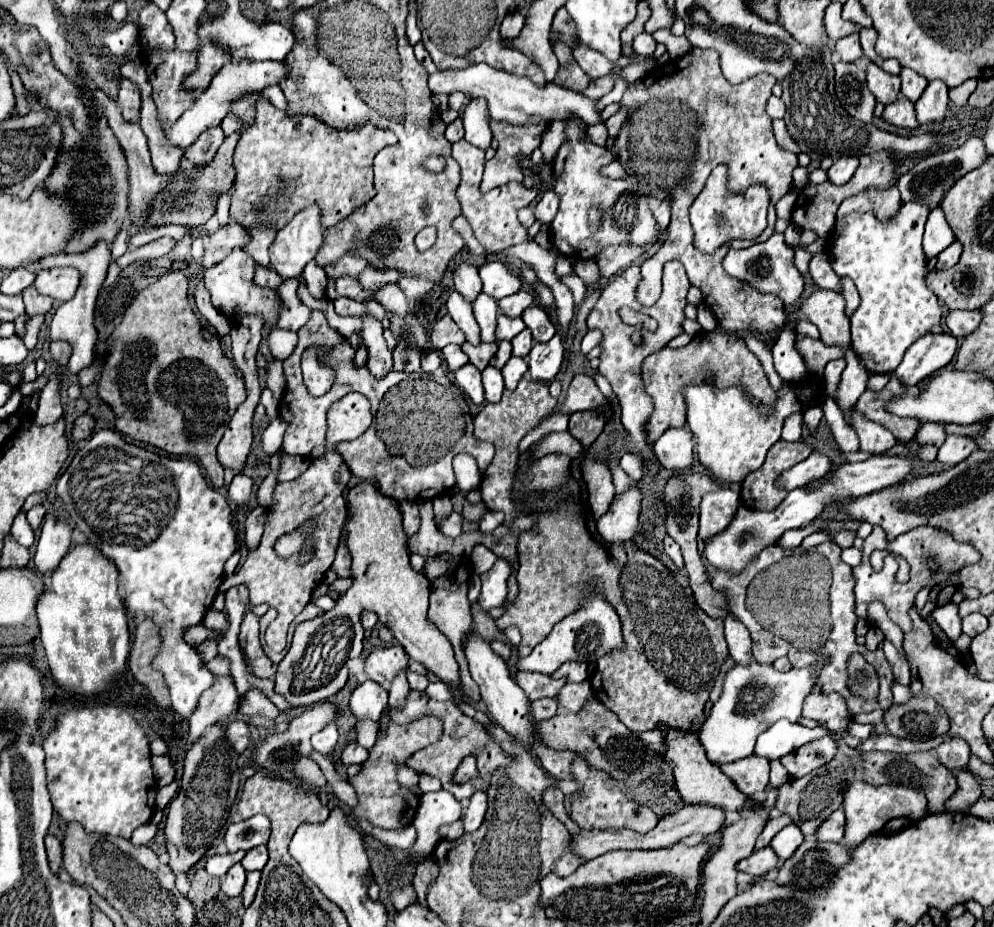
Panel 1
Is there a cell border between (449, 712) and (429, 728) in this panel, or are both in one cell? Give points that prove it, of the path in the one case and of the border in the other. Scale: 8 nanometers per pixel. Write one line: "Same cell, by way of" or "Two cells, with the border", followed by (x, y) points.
Two cells, with the border (402, 725), (417, 722), (425, 717), (436, 717), (437, 721), (441, 721), (440, 739), (426, 746), (423, 750), (418, 750), (416, 753)

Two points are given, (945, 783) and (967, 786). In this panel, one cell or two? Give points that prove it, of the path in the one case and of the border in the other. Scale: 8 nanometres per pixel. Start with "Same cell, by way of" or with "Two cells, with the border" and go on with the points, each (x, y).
Two cells, with the border (946, 811), (946, 802), (956, 793), (956, 790), (958, 789), (958, 781), (956, 778), (956, 774)

